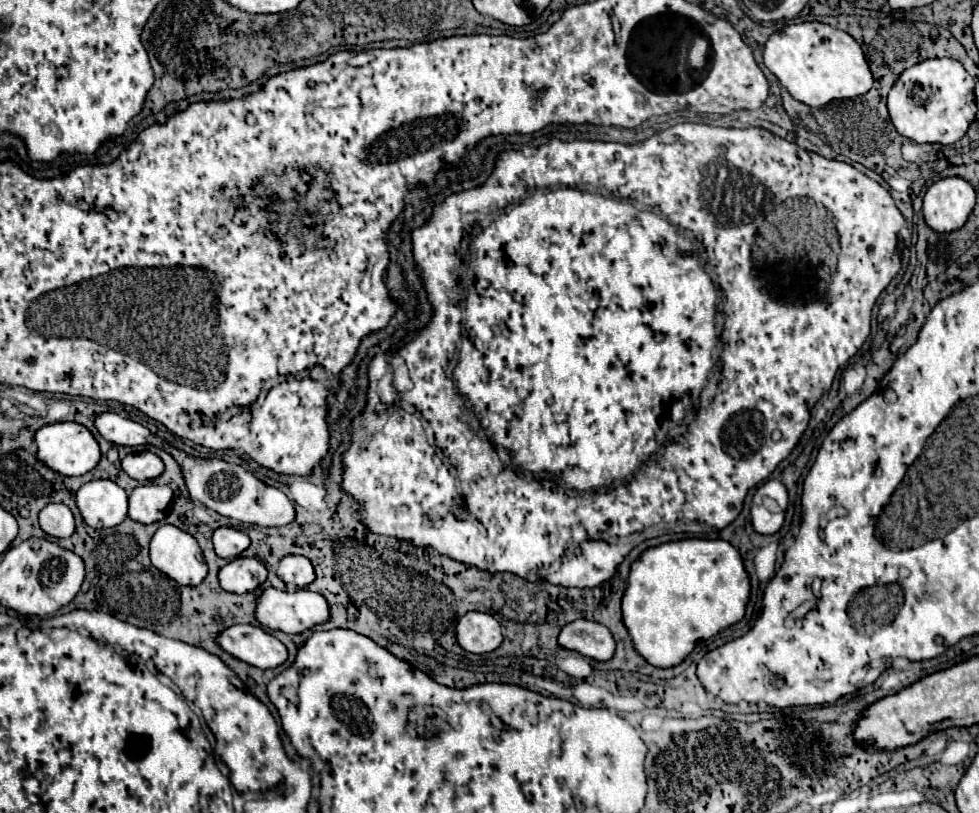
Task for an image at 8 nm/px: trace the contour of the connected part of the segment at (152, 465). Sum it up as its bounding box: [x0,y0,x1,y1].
[123,451,163,481]

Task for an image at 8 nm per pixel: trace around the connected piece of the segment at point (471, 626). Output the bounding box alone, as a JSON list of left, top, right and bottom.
[457,611,503,653]

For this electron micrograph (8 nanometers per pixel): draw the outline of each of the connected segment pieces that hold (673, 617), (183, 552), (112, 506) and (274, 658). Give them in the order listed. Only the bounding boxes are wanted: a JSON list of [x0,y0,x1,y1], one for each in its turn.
[[621,539,749,667],[149,525,207,585],[75,479,127,529],[215,625,287,669]]

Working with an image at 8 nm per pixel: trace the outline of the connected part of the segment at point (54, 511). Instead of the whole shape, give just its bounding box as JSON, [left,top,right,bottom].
[39,503,75,537]

